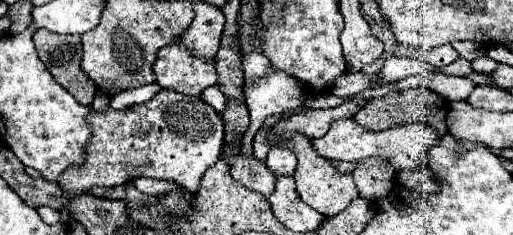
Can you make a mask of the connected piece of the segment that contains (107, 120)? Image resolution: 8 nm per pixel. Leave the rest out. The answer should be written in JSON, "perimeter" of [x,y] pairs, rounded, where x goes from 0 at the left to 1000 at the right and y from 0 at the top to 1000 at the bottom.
{"perimeter":[[[312,383],[296,426],[277,434],[273,451],[253,451],[253,468],[222,468],[211,451],[207,477],[191,477],[179,460],[168,519],[179,570],[168,613],[168,672],[160,698],[133,706],[113,774],[129,826],[164,826],[179,791],[234,791],[269,749],[331,766],[382,826],[398,732],[425,689],[437,613],[437,519],[425,477],[394,434],[394,417],[363,409],[339,383]]]}

